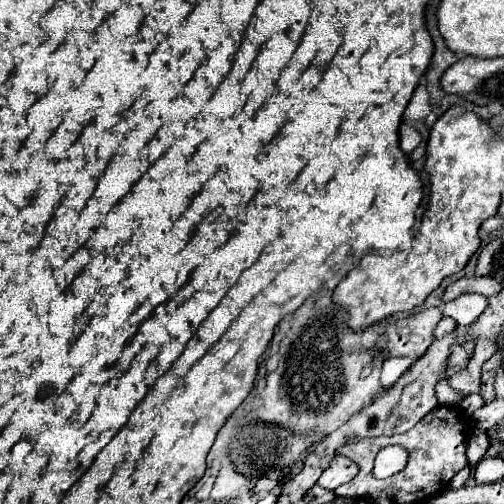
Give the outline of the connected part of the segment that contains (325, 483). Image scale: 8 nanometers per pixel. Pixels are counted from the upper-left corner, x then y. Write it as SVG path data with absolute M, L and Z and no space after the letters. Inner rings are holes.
M338 455L330 467L320 475L318 479L318 485L324 487L324 489L336 489L348 481L352 481L358 473L358 465L354 465L352 459L344 457L344 455Z

